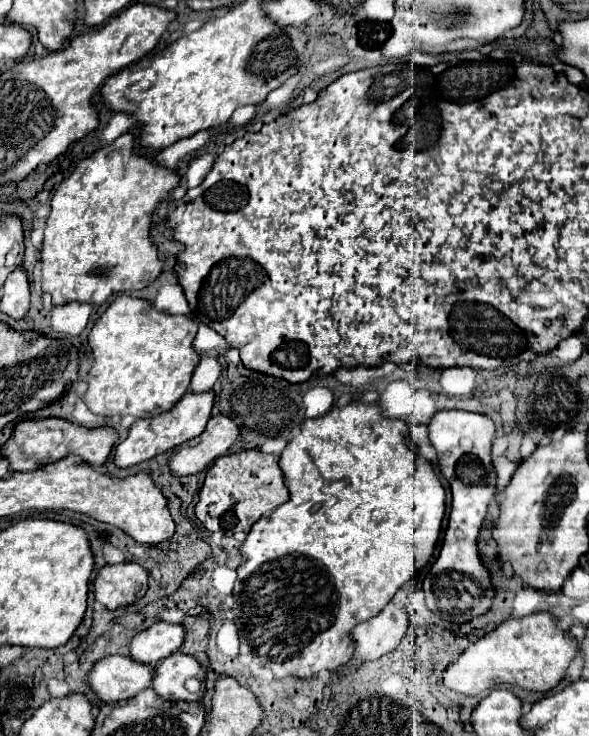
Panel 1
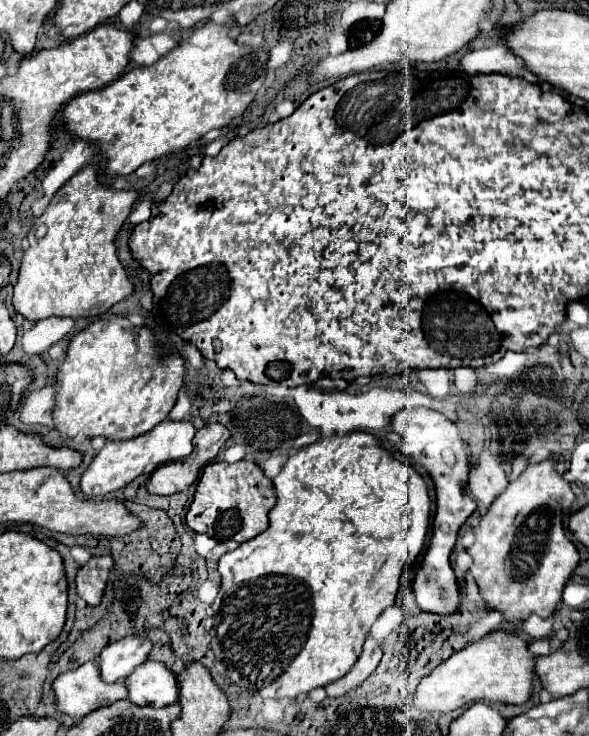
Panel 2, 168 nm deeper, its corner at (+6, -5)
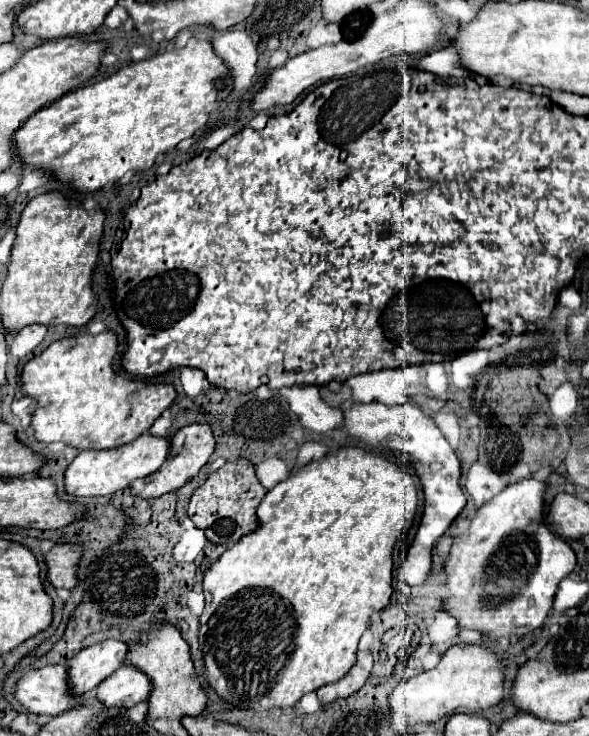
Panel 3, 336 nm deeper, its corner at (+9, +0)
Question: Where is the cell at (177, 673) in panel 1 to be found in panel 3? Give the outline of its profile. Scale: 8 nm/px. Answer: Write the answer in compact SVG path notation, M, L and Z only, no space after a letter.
M122 665L114 675L110 675L102 685L96 687L96 697L102 705L130 709L150 695L150 679L138 669Z

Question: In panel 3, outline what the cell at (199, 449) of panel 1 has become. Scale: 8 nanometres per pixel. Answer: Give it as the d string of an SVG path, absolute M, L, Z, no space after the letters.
M194 423L194 425L186 425L182 429L176 431L176 435L172 437L170 441L170 455L168 459L164 461L164 465L158 469L158 473L154 475L152 481L144 481L144 479L138 479L132 483L132 493L138 495L138 497L144 497L144 499L156 499L160 495L166 495L170 491L176 491L180 489L184 483L188 483L194 475L198 475L198 471L206 465L208 457L214 453L214 437L212 437L212 429L210 425L200 425L200 423Z

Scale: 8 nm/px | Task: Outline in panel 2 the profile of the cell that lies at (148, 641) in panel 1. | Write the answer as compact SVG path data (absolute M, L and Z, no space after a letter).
M127 636L119 642L105 646L105 650L97 660L101 666L101 678L105 682L125 680L135 670L135 666L147 662L151 648L153 644L149 638L135 638L135 636Z

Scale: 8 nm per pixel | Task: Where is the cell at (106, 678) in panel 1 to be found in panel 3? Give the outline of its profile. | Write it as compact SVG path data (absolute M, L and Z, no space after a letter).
M46 665L26 671L16 683L14 697L36 715L60 715L82 703L82 697L70 695L64 665Z

